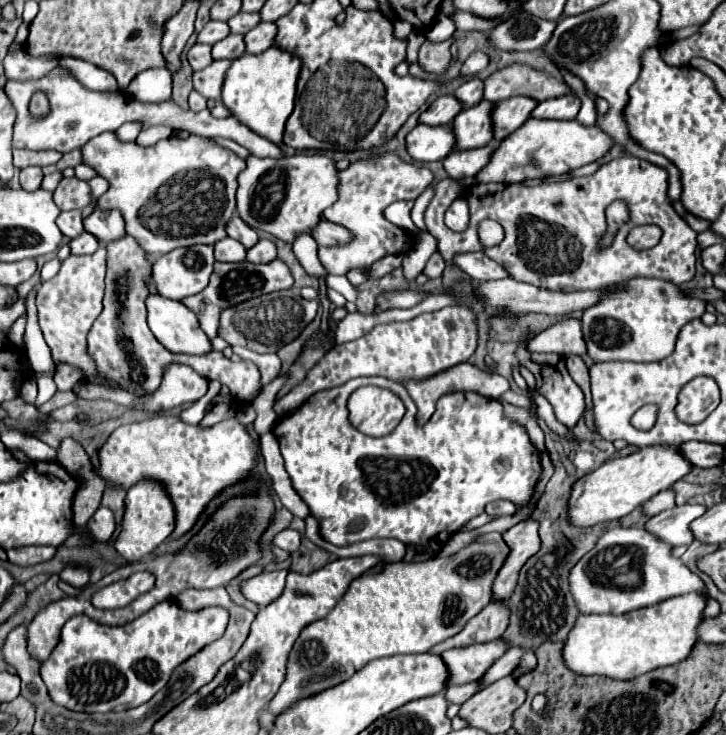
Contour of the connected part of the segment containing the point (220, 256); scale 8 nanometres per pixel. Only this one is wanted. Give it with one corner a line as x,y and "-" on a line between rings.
225,237
215,247
215,261
231,263
231,261
243,261
245,259
245,247
241,247
239,241

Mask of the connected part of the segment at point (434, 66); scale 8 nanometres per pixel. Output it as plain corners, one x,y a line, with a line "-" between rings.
447,39
443,43
423,43
421,49
419,49
419,63
421,67
425,67
427,71
433,71
433,73
443,73
449,65
449,59
451,59
451,53
449,53
449,45
451,45
453,39

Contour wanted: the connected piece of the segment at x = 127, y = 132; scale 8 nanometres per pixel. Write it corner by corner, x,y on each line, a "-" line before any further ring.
125,123
115,133
119,135
121,141
133,141
133,139
137,139
139,131
141,131
141,123

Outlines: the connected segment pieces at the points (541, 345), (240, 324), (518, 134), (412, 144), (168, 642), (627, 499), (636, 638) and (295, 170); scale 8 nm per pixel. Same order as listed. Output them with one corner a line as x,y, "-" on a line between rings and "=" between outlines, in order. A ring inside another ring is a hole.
565,317
551,325
549,329
537,333
527,341
527,351
531,353
557,353
557,355
583,355
585,341
581,335
581,325
575,317
=
295,289
275,291
271,295
261,295
249,299
247,303
239,303
237,307
227,307
225,311
221,311
217,335
223,337
231,347
241,345
257,353
275,353
287,343
291,343
293,339
297,339
303,327
313,321
317,307
319,301
305,301
-
285,313
287,313
287,321
285,321
=
527,119
517,131
507,135
491,153
489,163
475,175
477,183
517,183
537,177
563,175
569,169
597,161
613,145
609,135
597,127
583,127
577,121
=
417,125
407,135
407,151
415,161
439,161
445,159
455,145
455,137
449,125
443,127
427,127
=
161,601
123,627
109,627
75,615
63,625
61,641
41,665
41,677
51,699
71,711
107,713
147,703
165,687
171,671
193,653
225,633
229,613
221,607
185,611
173,601
=
649,445
639,453
629,457
615,457
605,461
599,469
583,475
571,491
567,519
575,527
595,527
599,523
609,523
629,515
635,507
649,501
653,495
669,489
677,479
687,475
691,465
687,459
681,459
679,451
663,445
=
687,593
625,615
579,615
563,645
563,661
577,675
599,675
623,681
657,667
675,665
685,659
695,645
703,609
703,595
=
297,153
283,159
261,159
255,155
247,157
247,169
239,173
237,177
237,213
239,217
253,229
271,233
273,237
293,245
299,233
311,233
313,227
321,221
321,213
325,207
333,205
337,201
337,169
335,163
325,155
305,155

